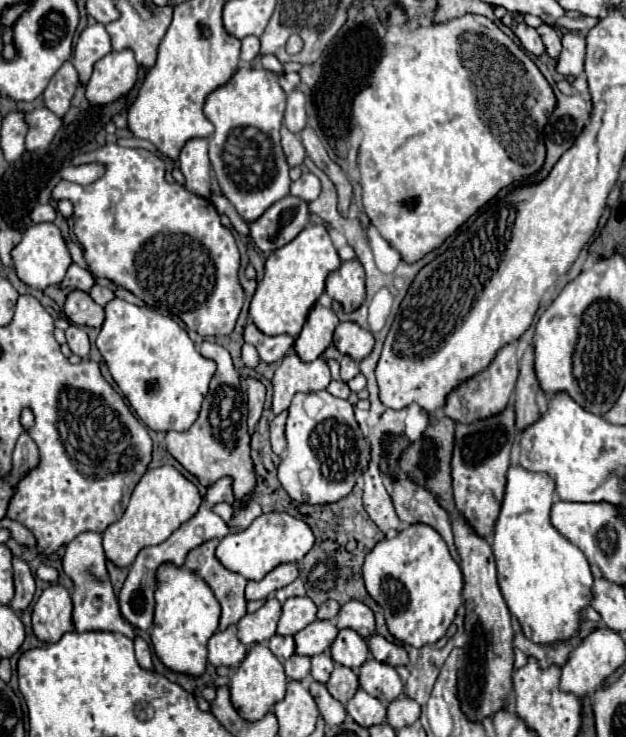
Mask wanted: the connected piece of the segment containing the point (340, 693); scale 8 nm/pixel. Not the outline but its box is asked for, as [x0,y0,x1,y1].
[326,664,360,704]

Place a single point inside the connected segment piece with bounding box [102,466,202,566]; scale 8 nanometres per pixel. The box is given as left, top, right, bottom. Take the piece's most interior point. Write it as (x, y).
(163, 499)

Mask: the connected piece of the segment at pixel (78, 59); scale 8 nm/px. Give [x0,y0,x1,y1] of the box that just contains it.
[72,22,110,84]

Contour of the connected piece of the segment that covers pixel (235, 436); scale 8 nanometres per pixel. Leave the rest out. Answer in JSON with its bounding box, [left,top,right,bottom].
[166,342,256,504]

